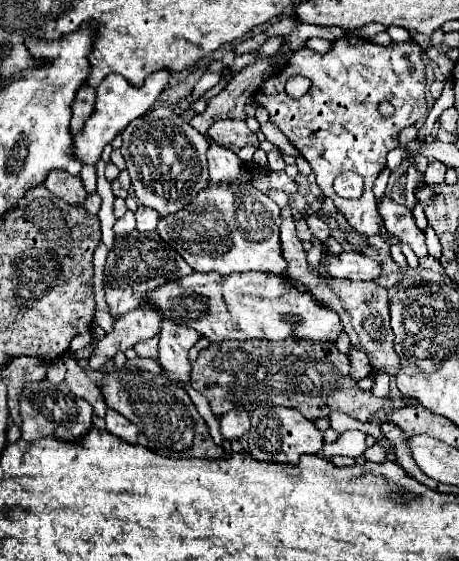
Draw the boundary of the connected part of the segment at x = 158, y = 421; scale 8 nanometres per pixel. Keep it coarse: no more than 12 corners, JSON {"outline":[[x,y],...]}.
{"outline":[[88,369],[110,409],[162,457],[226,457],[162,373]]}

